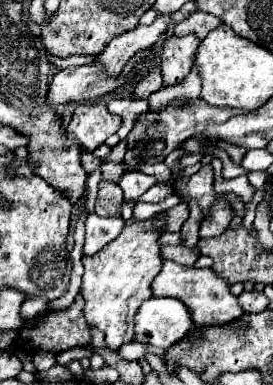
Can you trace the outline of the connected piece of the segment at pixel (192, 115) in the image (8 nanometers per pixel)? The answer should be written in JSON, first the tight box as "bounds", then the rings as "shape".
{"bounds":[125,98,241,170],"shape":[[[201,98],[191,100],[189,106],[183,108],[165,108],[163,112],[147,112],[141,114],[133,126],[133,130],[129,132],[129,136],[125,138],[127,142],[127,152],[125,152],[125,166],[131,170],[133,166],[141,164],[141,162],[163,162],[181,142],[185,142],[185,138],[189,138],[193,134],[193,130],[205,130],[205,126],[209,122],[213,124],[223,124],[227,122],[231,116],[241,114],[239,110],[233,108],[213,108],[207,102],[203,102]]]}

